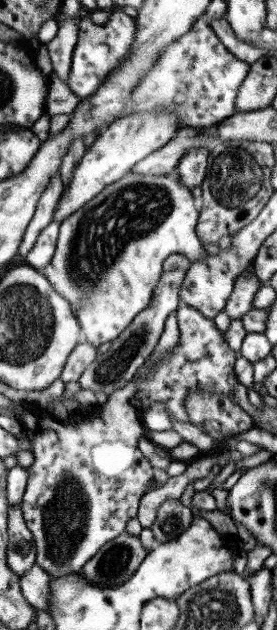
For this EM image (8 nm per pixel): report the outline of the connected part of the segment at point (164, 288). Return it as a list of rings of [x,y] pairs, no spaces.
[[[174,253],[168,255],[161,266],[161,273],[153,288],[153,293],[150,303],[144,310],[142,310],[133,320],[128,328],[126,328],[113,342],[108,351],[95,362],[90,362],[88,367],[79,371],[75,375],[75,381],[80,386],[80,390],[88,392],[104,392],[109,395],[112,391],[126,386],[130,380],[135,376],[136,370],[142,366],[143,362],[153,352],[158,340],[163,332],[164,322],[166,318],[175,313],[179,306],[179,288],[183,276],[186,274],[190,261],[183,255]]]

